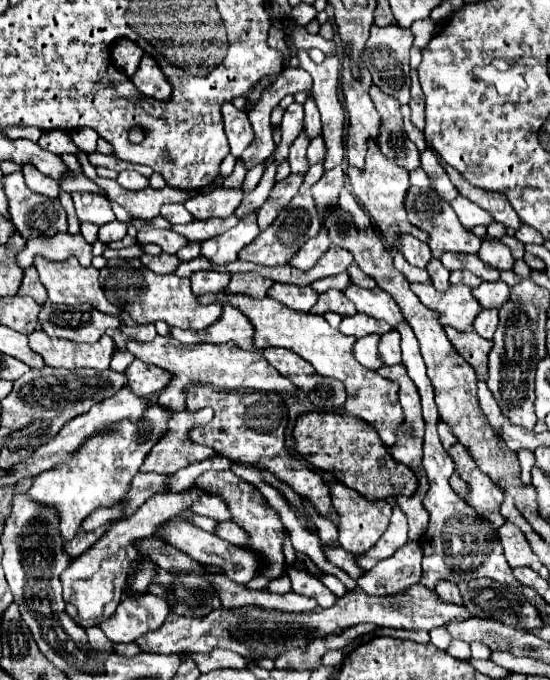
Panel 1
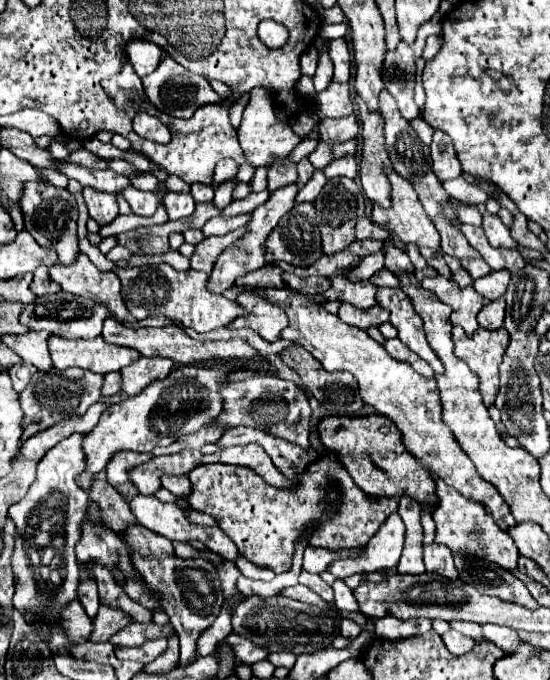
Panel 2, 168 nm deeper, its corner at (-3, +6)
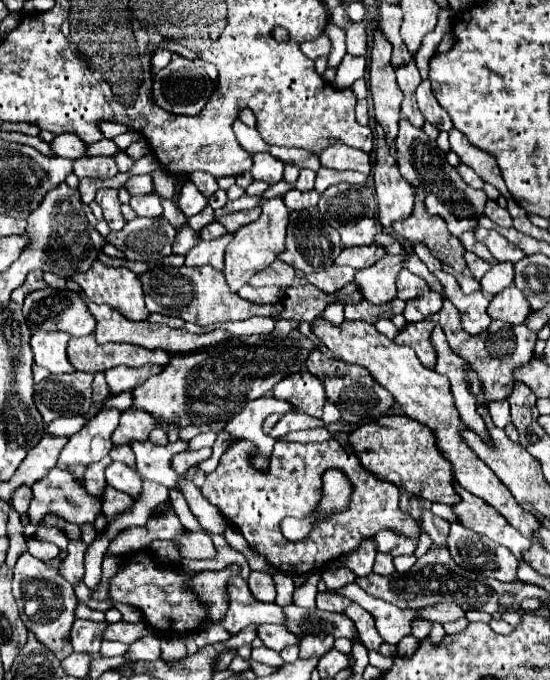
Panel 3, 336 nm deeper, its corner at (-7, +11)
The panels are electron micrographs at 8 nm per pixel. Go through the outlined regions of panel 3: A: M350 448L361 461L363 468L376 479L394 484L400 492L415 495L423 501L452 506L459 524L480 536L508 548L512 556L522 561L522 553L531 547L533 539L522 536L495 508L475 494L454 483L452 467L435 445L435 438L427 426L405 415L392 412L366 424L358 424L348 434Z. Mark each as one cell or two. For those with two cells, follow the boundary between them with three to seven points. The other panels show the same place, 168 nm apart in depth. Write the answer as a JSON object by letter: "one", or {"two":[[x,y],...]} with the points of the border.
{"A":{"two":[[454,483],[452,488],[459,497],[459,500],[451,505]]}}

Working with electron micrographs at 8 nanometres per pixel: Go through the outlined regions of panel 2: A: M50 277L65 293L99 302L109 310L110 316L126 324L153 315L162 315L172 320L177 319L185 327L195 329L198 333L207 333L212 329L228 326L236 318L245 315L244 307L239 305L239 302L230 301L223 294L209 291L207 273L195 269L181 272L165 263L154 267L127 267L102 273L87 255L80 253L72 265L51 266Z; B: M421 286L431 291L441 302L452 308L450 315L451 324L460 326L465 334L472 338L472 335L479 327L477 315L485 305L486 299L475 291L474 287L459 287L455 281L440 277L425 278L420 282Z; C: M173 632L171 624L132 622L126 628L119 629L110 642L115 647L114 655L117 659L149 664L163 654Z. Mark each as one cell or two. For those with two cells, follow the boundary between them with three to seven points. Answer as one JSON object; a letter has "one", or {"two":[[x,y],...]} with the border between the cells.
{"A":{"two":[[115,272],[121,286],[122,301],[126,305],[126,309],[136,319]]},"B":"one","C":{"two":[[167,638],[165,636],[158,636],[134,646],[121,645],[115,648]]}}

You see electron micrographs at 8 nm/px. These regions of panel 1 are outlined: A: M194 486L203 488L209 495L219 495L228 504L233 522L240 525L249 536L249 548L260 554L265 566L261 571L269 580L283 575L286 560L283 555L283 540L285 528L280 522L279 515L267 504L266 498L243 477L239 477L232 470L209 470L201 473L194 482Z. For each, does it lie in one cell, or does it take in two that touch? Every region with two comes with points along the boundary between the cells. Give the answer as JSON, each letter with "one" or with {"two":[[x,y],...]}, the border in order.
{"A":"one"}

